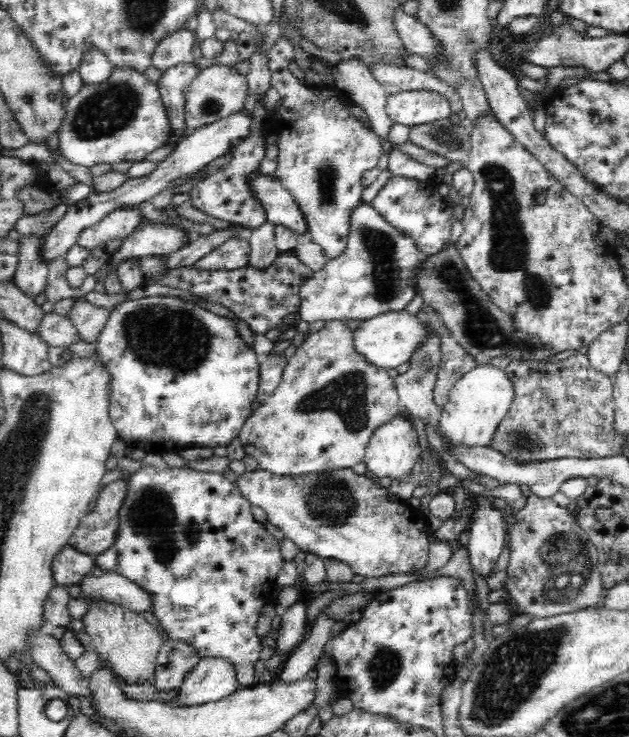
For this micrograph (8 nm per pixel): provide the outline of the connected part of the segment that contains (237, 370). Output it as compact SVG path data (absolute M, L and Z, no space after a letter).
M150 296L148 298L140 298L140 300L126 300L122 304L118 304L110 312L108 321L95 344L101 359L108 363L108 371L112 375L112 391L109 392L110 419L120 440L128 442L130 436L132 438L136 436L138 438L138 446L136 448L140 448L147 453L162 455L191 447L210 447L213 449L216 446L226 446L232 439L236 438L246 420L253 413L252 403L257 395L260 376L260 358L252 348L247 347L236 327L235 322L230 319L217 316L192 302L172 296Z

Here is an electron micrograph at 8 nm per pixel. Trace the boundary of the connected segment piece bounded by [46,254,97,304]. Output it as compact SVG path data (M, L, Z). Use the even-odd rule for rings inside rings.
M65 254L56 256L52 262L48 263L46 299L51 303L54 304L67 298L82 299L88 292L94 291L97 282L95 274L88 276L80 288L70 288L66 279L69 267L65 261Z

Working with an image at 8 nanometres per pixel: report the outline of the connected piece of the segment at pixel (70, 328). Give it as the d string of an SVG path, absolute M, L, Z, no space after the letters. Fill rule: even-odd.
M54 312L45 314L38 329L37 335L46 342L48 347L68 349L70 345L81 340L76 327L72 325L69 318L62 317Z

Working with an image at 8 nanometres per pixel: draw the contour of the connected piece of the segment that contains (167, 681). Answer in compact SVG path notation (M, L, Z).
M181 640L163 641L154 672L154 685L162 692L178 688L201 658L193 646Z

